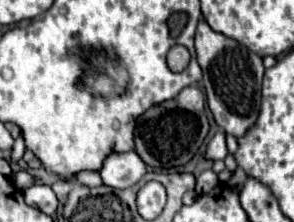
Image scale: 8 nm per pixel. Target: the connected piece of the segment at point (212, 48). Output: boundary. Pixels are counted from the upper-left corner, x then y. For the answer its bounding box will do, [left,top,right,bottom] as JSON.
[196,20,266,138]

